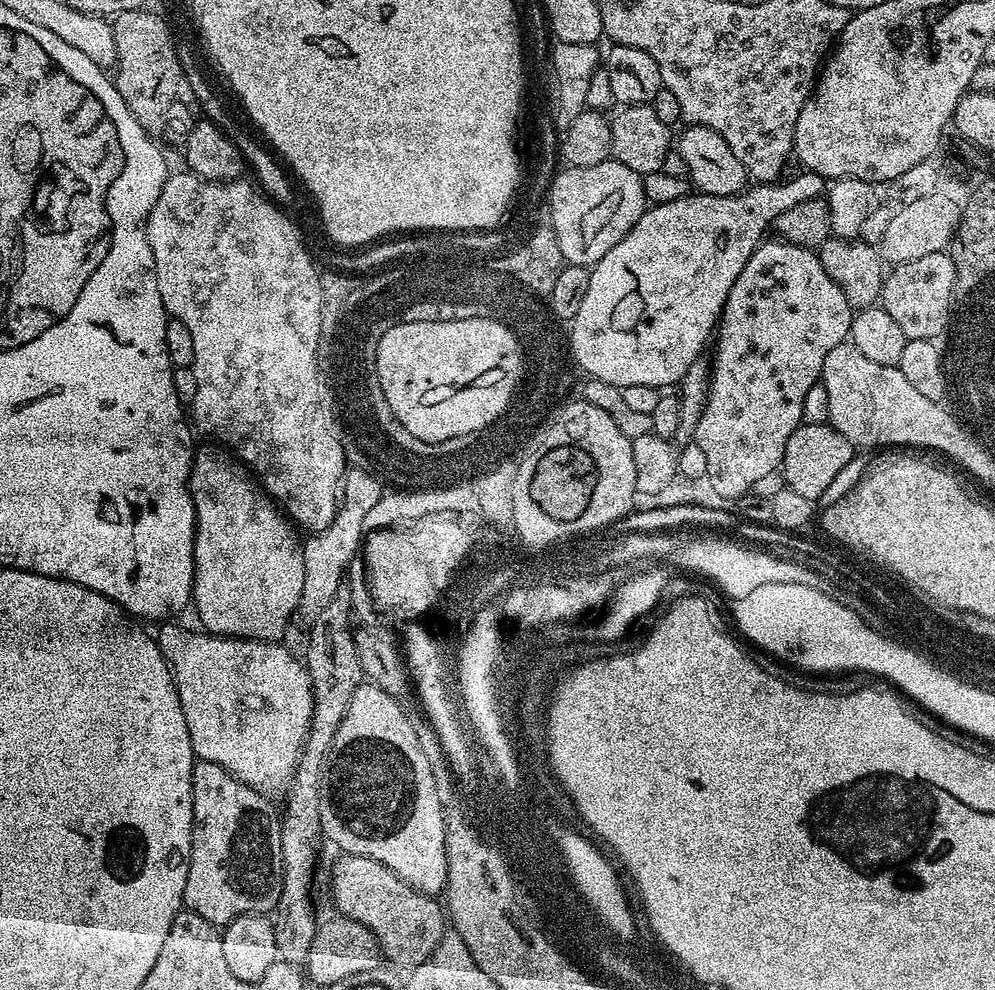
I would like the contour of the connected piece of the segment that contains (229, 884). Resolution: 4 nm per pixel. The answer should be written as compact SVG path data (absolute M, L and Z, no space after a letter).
M196 760L192 766L192 849L190 850L190 870L186 874L186 890L184 891L183 907L194 914L202 914L206 922L223 926L229 924L234 918L242 914L268 914L280 903L282 894L282 878L284 877L284 863L282 862L282 834L280 833L281 813L276 813L276 808L271 799L263 792L254 790L250 785L244 784L238 778L231 776L222 766L214 762Z

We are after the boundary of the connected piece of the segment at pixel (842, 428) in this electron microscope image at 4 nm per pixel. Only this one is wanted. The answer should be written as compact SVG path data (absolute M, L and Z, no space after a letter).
M851 340L839 343L838 346L834 346L830 350L830 354L826 354L826 362L824 363L824 370L822 373L822 382L826 386L826 395L828 401L830 401L830 420L829 423L832 427L839 430L840 433L848 441L850 441L854 446L922 446L924 448L934 447L936 451L941 452L941 455L948 457L951 453L958 453L959 448L955 446L950 440L944 440L941 442L943 434L946 436L952 436L955 434L957 429L960 428L962 420L949 408L943 408L945 405L937 400L932 400L926 397L926 394L921 394L909 381L907 381L906 376L902 374L898 366L890 367L879 365L878 362L873 362L870 358L867 358L863 353L859 352L859 349L854 346Z

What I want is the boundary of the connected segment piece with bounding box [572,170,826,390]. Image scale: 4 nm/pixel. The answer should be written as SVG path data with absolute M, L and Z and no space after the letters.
M807 170L801 171L801 176L796 176L793 180L783 179L775 184L757 184L744 189L744 191L733 196L705 196L703 194L689 194L678 198L678 202L666 202L649 207L641 216L639 222L628 231L626 238L618 242L597 264L590 268L590 286L586 286L586 294L582 298L582 306L578 309L578 314L572 319L574 330L576 332L576 347L572 350L575 363L579 371L588 372L587 374L593 380L610 382L619 388L626 386L654 386L661 390L668 390L671 386L679 385L680 379L690 370L690 366L695 360L701 359L704 343L713 339L720 323L720 315L724 312L724 303L746 262L754 254L754 250L760 247L765 239L764 231L771 229L776 223L776 219L786 210L790 210L796 203L804 203L807 200L819 200L825 195L826 180L814 172Z

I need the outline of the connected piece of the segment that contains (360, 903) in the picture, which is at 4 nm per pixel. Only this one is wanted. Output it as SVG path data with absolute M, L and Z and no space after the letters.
M365 856L339 857L332 872L332 900L341 916L362 922L380 944L383 959L403 970L422 968L429 963L432 951L440 944L446 928L446 912L439 899L417 892L394 870Z

